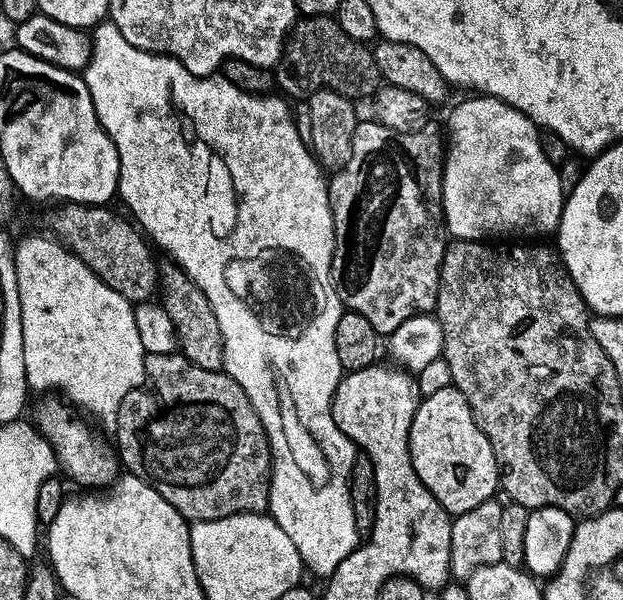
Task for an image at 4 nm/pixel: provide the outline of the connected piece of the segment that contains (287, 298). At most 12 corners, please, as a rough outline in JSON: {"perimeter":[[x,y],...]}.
{"perimeter":[[82,71],[119,201],[206,292],[321,580],[362,542],[329,179],[292,106]]}

